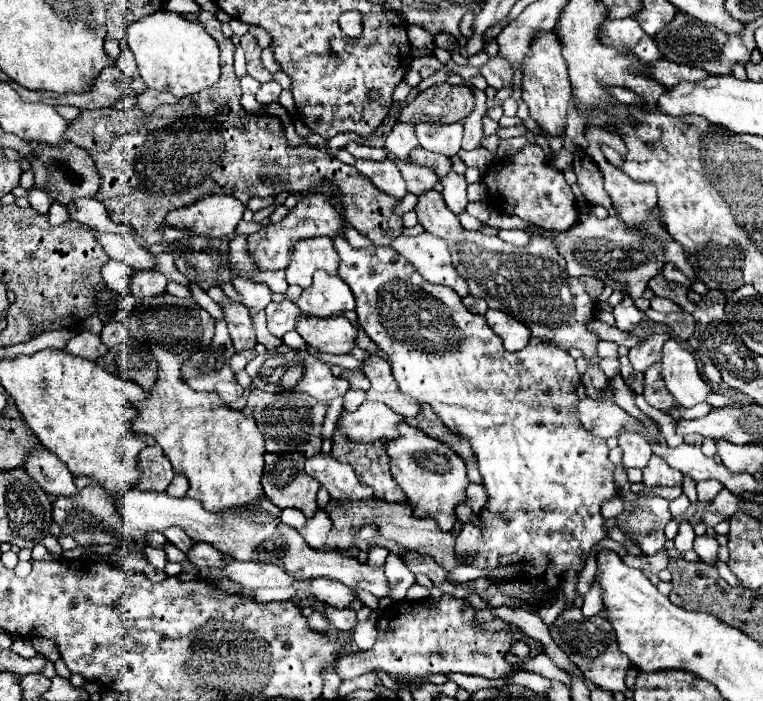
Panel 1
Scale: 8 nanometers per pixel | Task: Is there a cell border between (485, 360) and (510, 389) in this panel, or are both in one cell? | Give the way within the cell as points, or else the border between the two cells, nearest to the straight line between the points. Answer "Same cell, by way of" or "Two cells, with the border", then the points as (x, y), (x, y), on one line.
Same cell, by way of (484, 379), (507, 380)

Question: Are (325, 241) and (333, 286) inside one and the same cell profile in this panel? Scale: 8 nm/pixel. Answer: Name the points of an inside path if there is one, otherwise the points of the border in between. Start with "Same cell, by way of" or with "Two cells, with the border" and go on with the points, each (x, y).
Two cells, with the border (303, 290), (307, 290), (308, 288), (310, 288), (310, 286), (312, 286), (313, 277), (317, 271), (324, 271), (327, 275), (330, 276), (337, 275)

